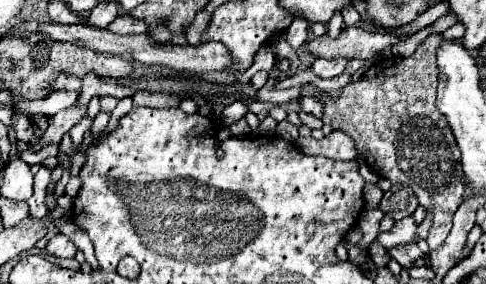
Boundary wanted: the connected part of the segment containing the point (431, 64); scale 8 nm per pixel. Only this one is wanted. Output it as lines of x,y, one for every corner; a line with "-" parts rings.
442,33
430,35
412,57
380,59
360,81
342,87
338,99
320,93
324,101
324,125
342,129
356,141
360,157
384,179
406,185
420,199
420,205
434,213
428,233
428,247
444,243
452,227
452,215
460,207
466,181
460,173
460,149
452,137
448,121
436,109
438,65
436,53
444,43

